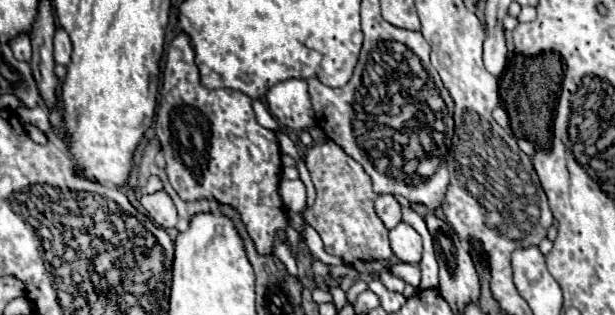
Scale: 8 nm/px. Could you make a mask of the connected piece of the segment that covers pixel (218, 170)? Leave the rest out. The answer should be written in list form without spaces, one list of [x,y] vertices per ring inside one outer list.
[[[183,33],[173,39],[167,51],[155,131],[165,151],[167,177],[183,201],[195,201],[195,199],[207,197],[207,199],[217,199],[221,203],[231,203],[233,207],[237,207],[261,255],[271,255],[273,237],[277,229],[287,231],[287,237],[295,249],[299,241],[299,233],[287,225],[287,213],[277,191],[279,177],[281,177],[281,149],[279,149],[275,131],[265,129],[257,123],[255,113],[253,113],[253,99],[249,95],[235,89],[207,89],[199,83],[195,53],[189,43],[189,37]]]

